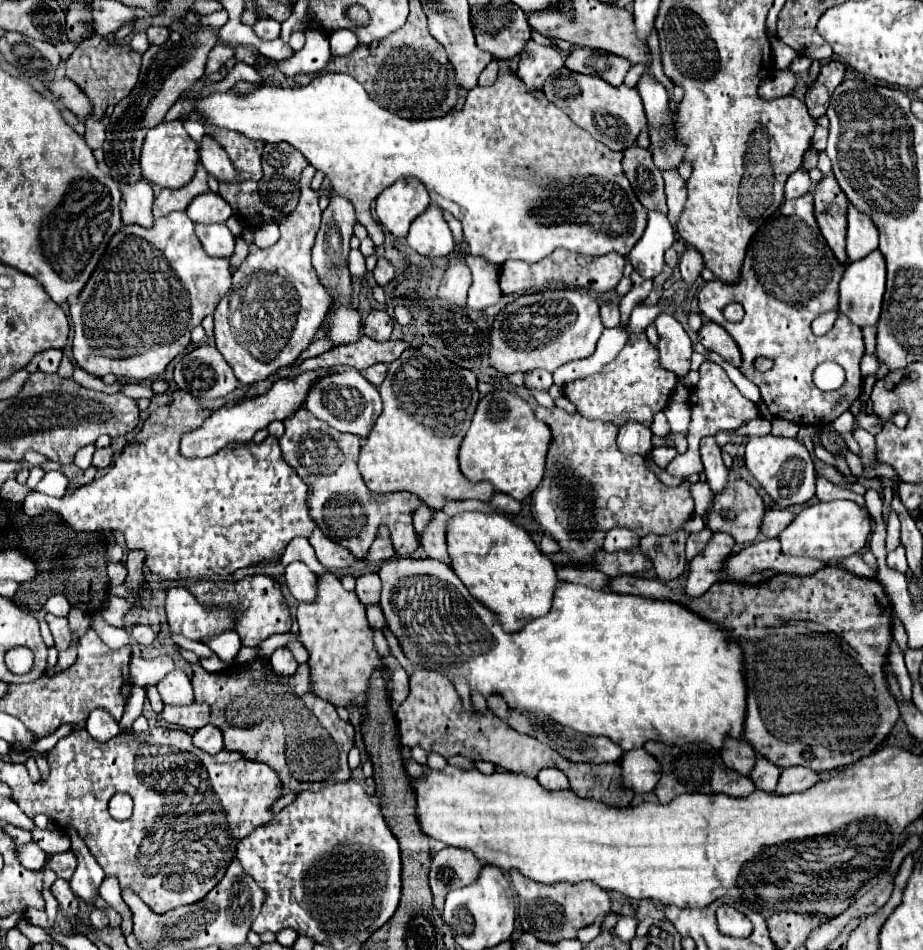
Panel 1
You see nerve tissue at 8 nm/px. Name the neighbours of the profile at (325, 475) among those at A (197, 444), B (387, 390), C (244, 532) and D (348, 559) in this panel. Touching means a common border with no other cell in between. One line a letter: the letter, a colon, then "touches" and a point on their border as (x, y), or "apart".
A: touches (294, 415)
B: touches (373, 490)
C: touches (302, 478)
D: touches (338, 543)

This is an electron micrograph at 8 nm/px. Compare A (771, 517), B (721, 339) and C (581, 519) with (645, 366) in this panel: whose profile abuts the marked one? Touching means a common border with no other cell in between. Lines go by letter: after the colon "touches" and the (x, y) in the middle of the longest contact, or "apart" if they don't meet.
A: apart
B: apart
C: touches (597, 419)

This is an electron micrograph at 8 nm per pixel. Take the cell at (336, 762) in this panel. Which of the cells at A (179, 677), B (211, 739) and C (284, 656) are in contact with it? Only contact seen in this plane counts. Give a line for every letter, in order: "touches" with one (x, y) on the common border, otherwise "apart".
A: touches (193, 690)
B: touches (220, 732)
C: touches (279, 674)

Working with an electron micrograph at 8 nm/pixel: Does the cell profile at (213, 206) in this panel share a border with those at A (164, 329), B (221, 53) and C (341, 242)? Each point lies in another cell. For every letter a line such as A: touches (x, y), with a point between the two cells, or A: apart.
A: touches (188, 217)
B: apart
C: apart

